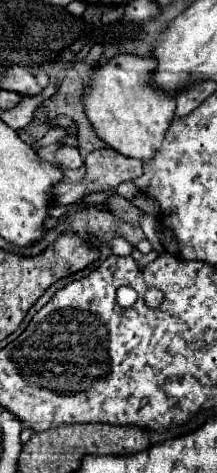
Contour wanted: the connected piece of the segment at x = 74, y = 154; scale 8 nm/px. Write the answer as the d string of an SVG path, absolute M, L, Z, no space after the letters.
M60 145L54 155L56 155L56 163L58 163L60 167L64 167L64 169L78 169L78 167L84 163L76 147Z

